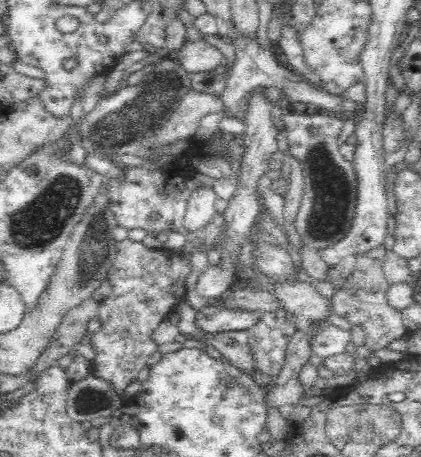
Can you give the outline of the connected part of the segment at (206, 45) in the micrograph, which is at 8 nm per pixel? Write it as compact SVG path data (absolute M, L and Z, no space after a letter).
M206 39L185 42L175 59L189 73L221 70L225 64L224 55Z

